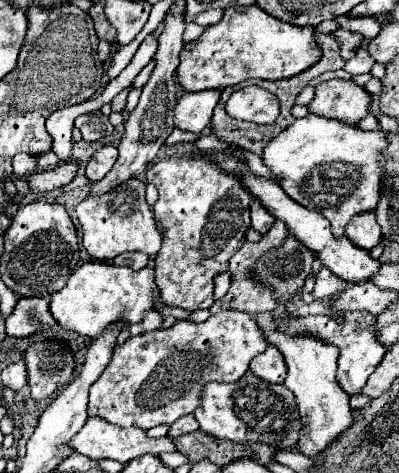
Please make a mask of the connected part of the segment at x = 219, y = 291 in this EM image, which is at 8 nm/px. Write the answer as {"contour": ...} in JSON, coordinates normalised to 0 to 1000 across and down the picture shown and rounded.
{"contour":[[[571,575],[546,579],[536,590],[536,632],[556,630],[576,607],[576,579]]]}

